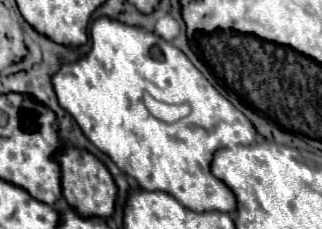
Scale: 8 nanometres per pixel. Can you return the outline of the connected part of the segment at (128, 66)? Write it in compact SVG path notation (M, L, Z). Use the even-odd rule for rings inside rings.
M102 16L102 18L94 20L94 24L92 24L92 48L88 50L88 54L86 54L84 58L80 58L80 60L72 62L72 64L64 64L64 62L62 62L60 68L56 70L56 74L52 76L52 86L54 86L54 92L56 92L56 96L58 96L60 106L78 122L78 126L80 126L82 132L84 132L84 136L86 136L98 150L102 150L104 154L108 154L108 156L112 158L112 162L114 162L124 174L136 178L136 182L140 184L140 188L168 192L168 194L172 194L182 206L186 206L186 208L190 208L190 210L194 210L194 212L208 212L208 210L232 212L232 210L236 208L234 194L232 194L218 178L214 178L214 176L210 174L210 160L212 160L212 154L214 154L218 148L232 146L232 144L252 144L254 138L256 138L256 130L254 130L254 126L250 124L250 120L248 120L240 110L236 110L236 108L198 72L196 66L194 66L172 42L166 42L166 40L160 38L158 34L148 32L148 30L144 30L144 28L128 26L128 24L122 24L122 22L112 20L112 18L108 18L108 16ZM144 92L148 92L150 96L190 96L190 100L180 98L180 102L192 104L192 112L190 112L188 118L184 118L184 120L180 120L180 122L176 122L176 124L166 124L166 122L162 122L162 120L156 120L154 116L148 114L148 110L146 110L146 106L144 106L144 102L142 102L142 94L144 94Z

